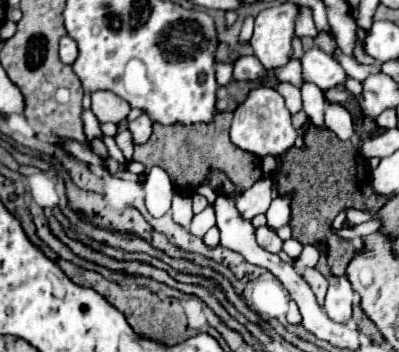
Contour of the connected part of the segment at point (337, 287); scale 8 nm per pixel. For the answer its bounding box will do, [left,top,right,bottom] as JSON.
[324,277,354,321]

